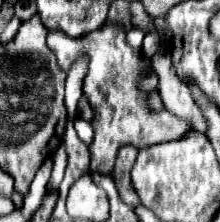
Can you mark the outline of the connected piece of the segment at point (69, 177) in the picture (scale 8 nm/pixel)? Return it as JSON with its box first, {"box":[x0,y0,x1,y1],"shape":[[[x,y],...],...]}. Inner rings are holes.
{"box":[56,120,90,206],"shape":[[[68,120],[62,137],[64,146],[66,146],[66,154],[68,154],[68,166],[66,166],[66,174],[64,180],[60,184],[60,194],[58,194],[58,202],[56,206],[66,206],[66,196],[68,196],[68,188],[84,174],[90,172],[90,154],[88,154],[88,146],[78,138],[76,130],[74,130],[73,120]]]}

